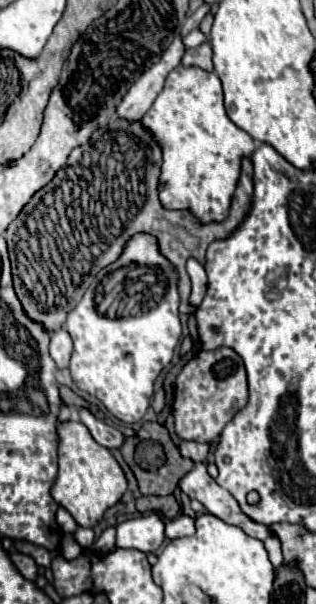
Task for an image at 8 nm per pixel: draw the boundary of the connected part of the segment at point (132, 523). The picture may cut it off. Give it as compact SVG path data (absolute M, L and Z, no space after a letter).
M150 513L120 523L116 533L116 547L154 553L162 547L164 539L164 521L158 513Z

